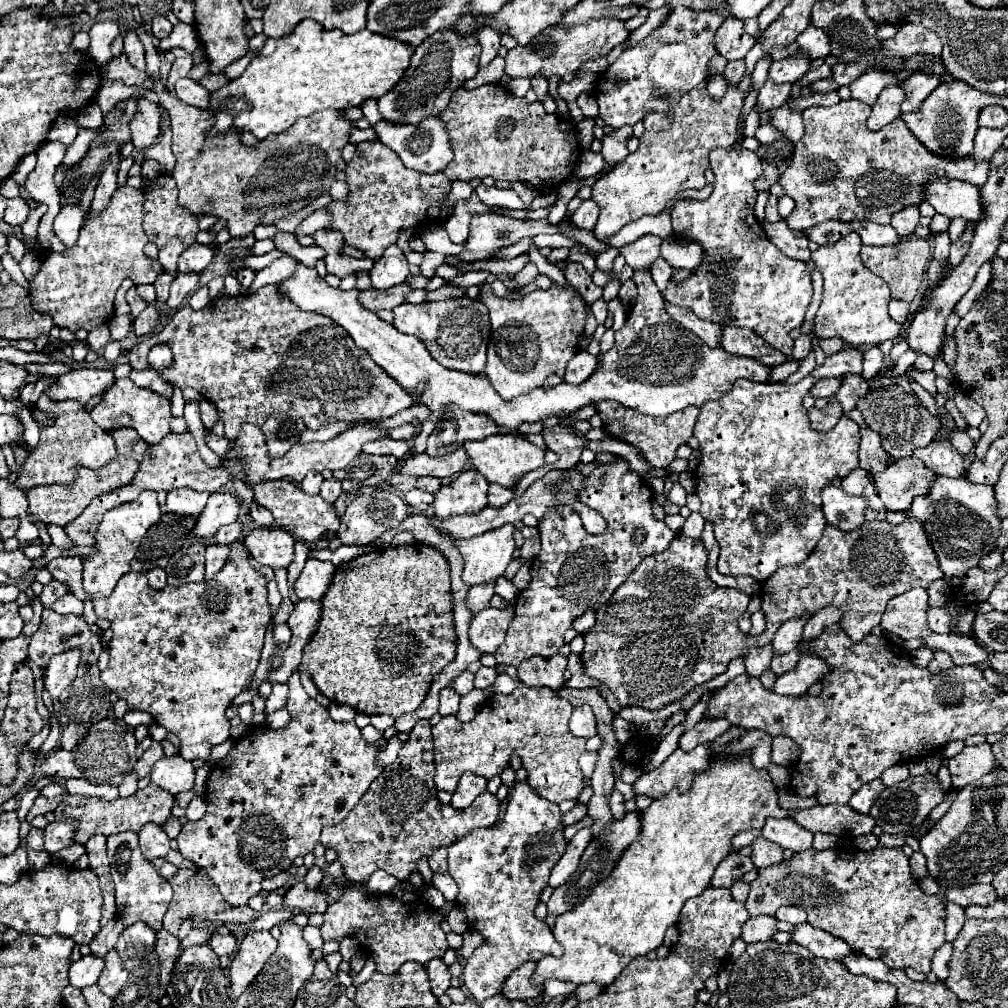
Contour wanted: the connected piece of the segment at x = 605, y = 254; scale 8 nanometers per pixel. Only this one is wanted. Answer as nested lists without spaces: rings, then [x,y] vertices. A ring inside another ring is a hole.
[[[611,247],[609,250],[606,251],[592,251],[598,256],[596,260],[596,267],[600,271],[603,272],[610,272],[613,268],[613,260],[614,258],[619,255],[617,248]]]

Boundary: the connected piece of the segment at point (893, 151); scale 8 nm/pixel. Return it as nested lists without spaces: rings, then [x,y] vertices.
[[[856,99],[840,101],[832,107],[808,107],[802,111],[806,127],[804,137],[794,145],[792,165],[788,165],[778,181],[784,193],[796,201],[794,213],[784,219],[790,229],[808,231],[828,219],[844,223],[866,219],[888,225],[894,213],[924,201],[924,185],[928,183],[928,177],[984,185],[988,177],[988,161],[976,161],[972,155],[960,159],[940,157],[924,149],[900,117],[880,131],[868,131],[868,115],[870,105]]]

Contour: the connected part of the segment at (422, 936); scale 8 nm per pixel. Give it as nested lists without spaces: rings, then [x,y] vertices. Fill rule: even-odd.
[[[324,877],[320,883],[320,893],[328,897],[328,909],[324,913],[324,923],[320,927],[324,941],[342,941],[344,937],[354,937],[360,943],[360,949],[374,959],[376,971],[380,973],[394,973],[406,961],[416,961],[426,965],[434,957],[442,957],[448,949],[446,933],[442,931],[440,923],[446,919],[442,909],[432,909],[424,901],[402,903],[390,893],[376,895],[368,889],[366,883],[356,885],[346,877]],[[336,885],[342,887],[340,899],[332,899],[328,887]]]

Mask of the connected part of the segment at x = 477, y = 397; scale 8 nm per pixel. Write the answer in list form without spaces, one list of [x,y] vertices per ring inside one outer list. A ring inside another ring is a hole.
[[[302,263],[298,265],[296,273],[280,283],[280,289],[292,297],[292,301],[304,309],[304,311],[314,311],[330,317],[338,325],[342,325],[354,343],[368,351],[368,355],[384,367],[384,371],[394,377],[402,389],[410,391],[416,389],[420,383],[424,383],[424,391],[420,393],[420,401],[430,407],[432,417],[422,423],[420,435],[416,437],[414,453],[424,453],[426,451],[426,439],[436,427],[436,417],[440,417],[446,411],[454,409],[464,409],[472,413],[482,413],[486,417],[492,417],[496,425],[502,425],[510,431],[514,431],[520,423],[544,423],[550,417],[564,417],[570,415],[582,407],[596,405],[600,401],[616,401],[624,407],[630,407],[634,411],[640,411],[644,415],[654,415],[654,417],[666,417],[674,411],[682,411],[690,405],[702,407],[704,401],[720,397],[720,393],[726,393],[726,389],[732,387],[732,383],[740,377],[766,383],[770,367],[760,365],[752,357],[736,357],[732,353],[726,353],[724,349],[710,349],[684,329],[682,325],[676,325],[668,313],[664,313],[664,299],[656,287],[656,283],[650,277],[650,271],[634,271],[634,283],[638,287],[638,297],[636,303],[632,305],[626,323],[622,329],[616,331],[616,343],[610,351],[600,353],[598,367],[588,381],[570,387],[568,383],[560,383],[556,387],[544,389],[536,387],[534,391],[520,395],[512,401],[504,401],[490,385],[488,377],[484,373],[460,373],[454,369],[442,367],[424,347],[424,343],[418,337],[404,335],[400,333],[394,325],[382,321],[376,317],[374,311],[364,309],[358,301],[358,289],[352,291],[342,291],[330,287],[318,273],[316,269],[308,269]]]

